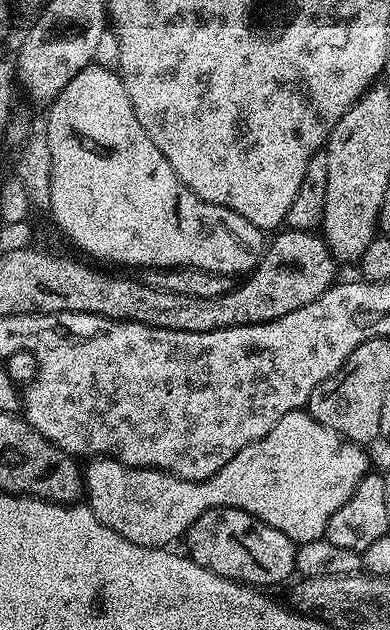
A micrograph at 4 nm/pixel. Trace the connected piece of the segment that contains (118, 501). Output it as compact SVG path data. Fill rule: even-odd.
M304 409L292 410L287 412L287 416L283 416L283 420L279 420L279 424L275 424L275 428L271 428L271 432L267 432L267 436L263 436L258 442L253 442L247 448L243 448L231 460L227 460L227 464L223 464L223 468L219 468L219 472L215 472L215 476L211 476L202 482L187 482L183 478L176 478L173 474L166 474L164 470L151 470L144 466L125 466L122 462L116 462L114 458L94 458L84 467L83 477L85 480L85 498L87 505L92 510L93 515L98 518L107 528L111 528L115 532L119 532L119 536L123 536L131 544L136 546L152 546L154 548L165 548L173 542L184 536L191 528L191 524L195 524L195 520L199 520L199 516L203 516L203 512L214 510L220 506L234 506L243 512L247 512L251 516L255 516L259 520L263 520L267 524L271 524L271 528L279 528L279 532L283 532L287 536L291 536L291 540L298 544L310 542L316 538L325 537L325 529L331 520L331 516L335 516L335 512L339 512L339 508L343 508L343 504L347 504L347 500L351 496L351 492L355 492L355 488L359 484L359 480L363 480L365 475L370 473L369 458L365 455L366 447L356 442L350 442L348 438L340 435L337 431L329 426L325 426L319 420L315 420L313 415Z

